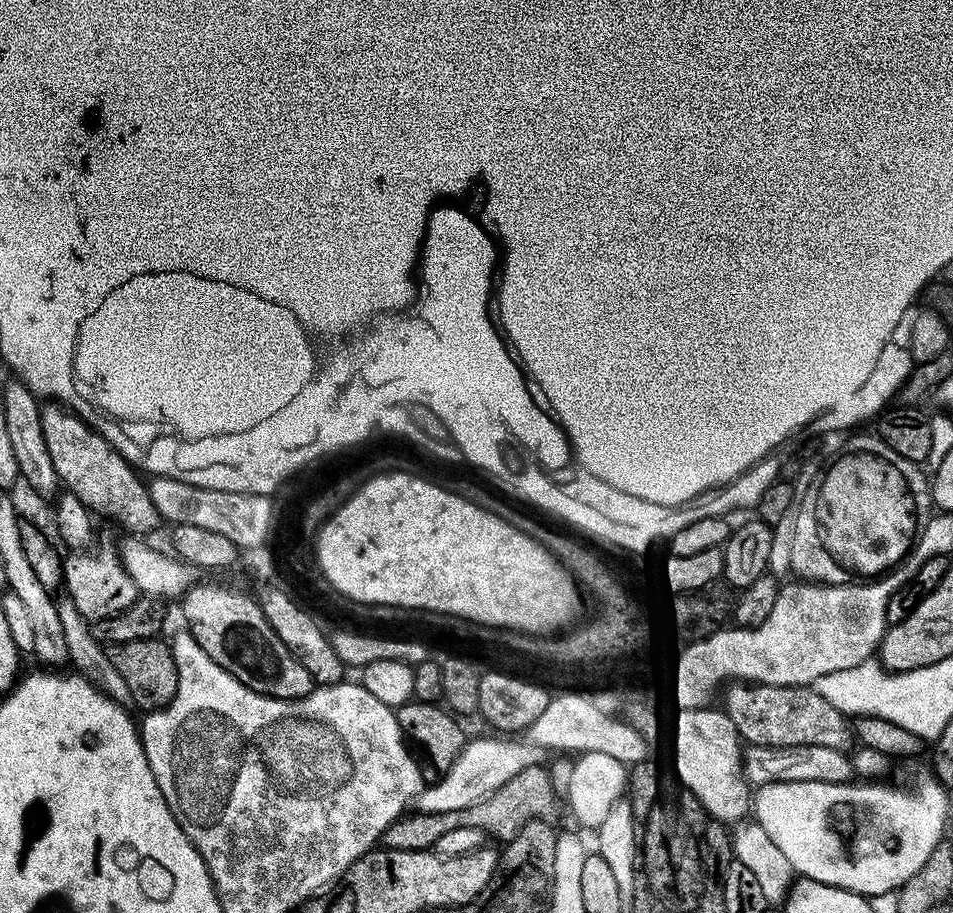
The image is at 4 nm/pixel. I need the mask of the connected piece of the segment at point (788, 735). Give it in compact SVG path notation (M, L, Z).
M736 682L723 693L723 696L723 711L728 713L736 729L740 731L741 737L749 745L769 744L771 748L774 746L830 746L841 750L853 747L854 728L850 720L848 724L847 718L839 712L841 709L816 692L812 686Z

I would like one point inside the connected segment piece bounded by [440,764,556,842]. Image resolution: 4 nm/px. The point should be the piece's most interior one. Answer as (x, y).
(530, 795)

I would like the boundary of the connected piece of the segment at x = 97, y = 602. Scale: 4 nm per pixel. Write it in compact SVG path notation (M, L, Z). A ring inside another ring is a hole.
M104 544L97 552L93 550L76 550L63 557L63 587L66 594L78 606L78 614L82 614L89 622L105 620L130 605L138 599L138 589L134 578L124 569L123 559ZM68 587L68 588L67 588Z

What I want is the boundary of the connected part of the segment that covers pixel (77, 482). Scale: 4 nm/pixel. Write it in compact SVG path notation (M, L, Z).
M48 402L40 409L42 435L46 437L46 450L50 450L50 462L58 474L61 485L74 493L89 512L113 516L129 528L129 533L152 532L162 524L158 510L151 501L148 485L140 481L141 473L125 460L100 432L95 432L75 412L56 402Z

